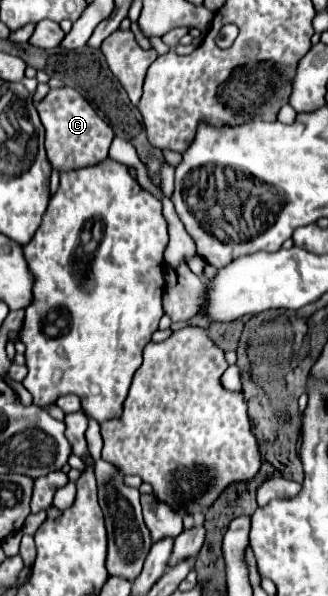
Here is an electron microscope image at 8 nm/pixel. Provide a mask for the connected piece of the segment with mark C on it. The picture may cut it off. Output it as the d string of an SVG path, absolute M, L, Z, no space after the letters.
M72 87L50 89L50 93L38 103L38 113L46 129L46 153L52 167L58 173L96 165L108 157L108 147L114 139L112 127L98 117L92 105Z

